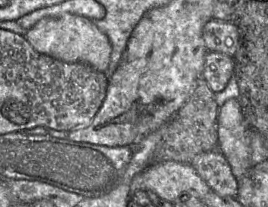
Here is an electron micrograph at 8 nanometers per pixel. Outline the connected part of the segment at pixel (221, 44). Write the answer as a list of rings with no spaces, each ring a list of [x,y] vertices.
[[[211,19],[205,24],[202,37],[208,52],[233,57],[239,45],[239,28],[236,22]]]

